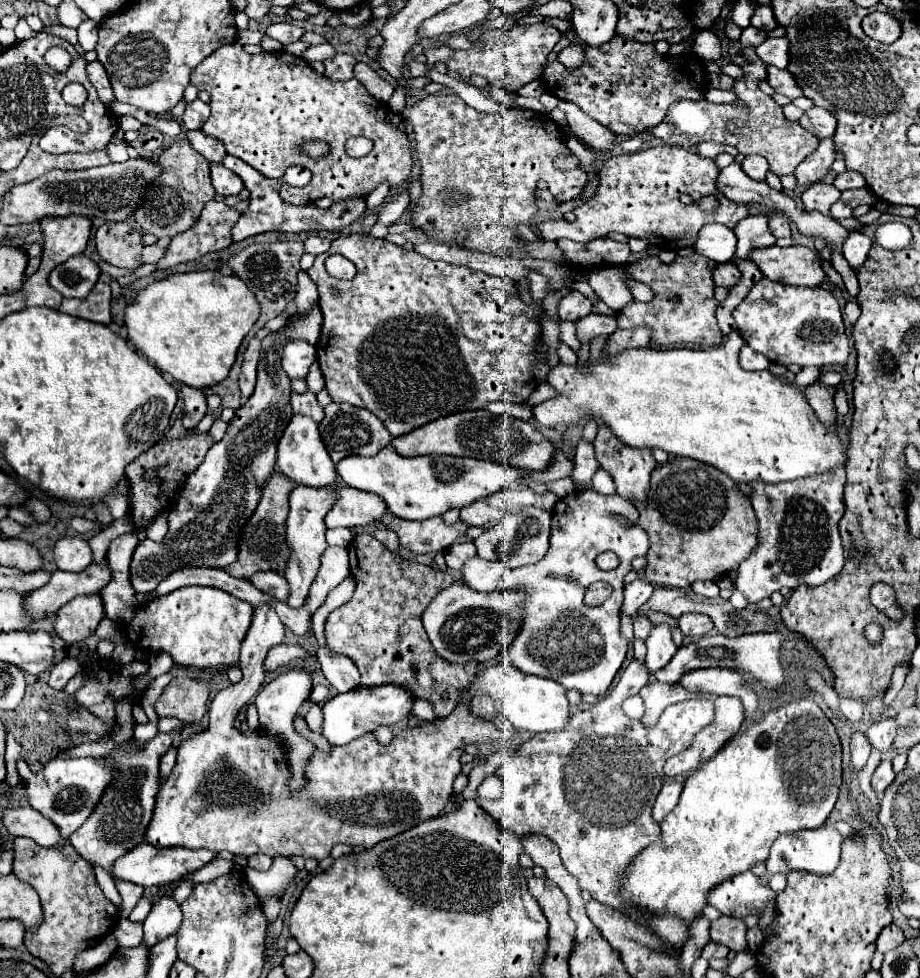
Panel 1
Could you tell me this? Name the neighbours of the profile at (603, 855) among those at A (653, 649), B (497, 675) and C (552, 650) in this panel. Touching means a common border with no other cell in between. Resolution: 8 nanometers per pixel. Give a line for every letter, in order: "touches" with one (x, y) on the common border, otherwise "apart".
A: touches (647, 669)
B: touches (558, 730)
C: touches (604, 695)

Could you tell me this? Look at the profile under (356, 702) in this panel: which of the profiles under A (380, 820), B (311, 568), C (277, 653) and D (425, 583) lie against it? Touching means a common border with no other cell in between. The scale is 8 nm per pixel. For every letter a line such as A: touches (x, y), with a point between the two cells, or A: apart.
A: touches (352, 740)
B: apart
C: apart
D: touches (393, 684)

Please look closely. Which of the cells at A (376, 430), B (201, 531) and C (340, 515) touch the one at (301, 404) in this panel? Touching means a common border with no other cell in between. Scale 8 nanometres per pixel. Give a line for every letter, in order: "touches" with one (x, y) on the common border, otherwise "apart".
A: touches (323, 417)
B: touches (290, 403)
C: apart

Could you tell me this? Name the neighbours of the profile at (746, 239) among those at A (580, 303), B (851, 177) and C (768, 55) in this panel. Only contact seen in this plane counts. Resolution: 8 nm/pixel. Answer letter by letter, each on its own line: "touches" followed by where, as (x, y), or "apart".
A: apart
B: apart
C: apart

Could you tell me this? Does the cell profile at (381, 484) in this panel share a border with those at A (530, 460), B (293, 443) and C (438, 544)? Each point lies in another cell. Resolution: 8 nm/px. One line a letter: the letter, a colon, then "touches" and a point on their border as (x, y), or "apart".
A: touches (459, 456)
B: touches (336, 472)
C: touches (412, 520)

